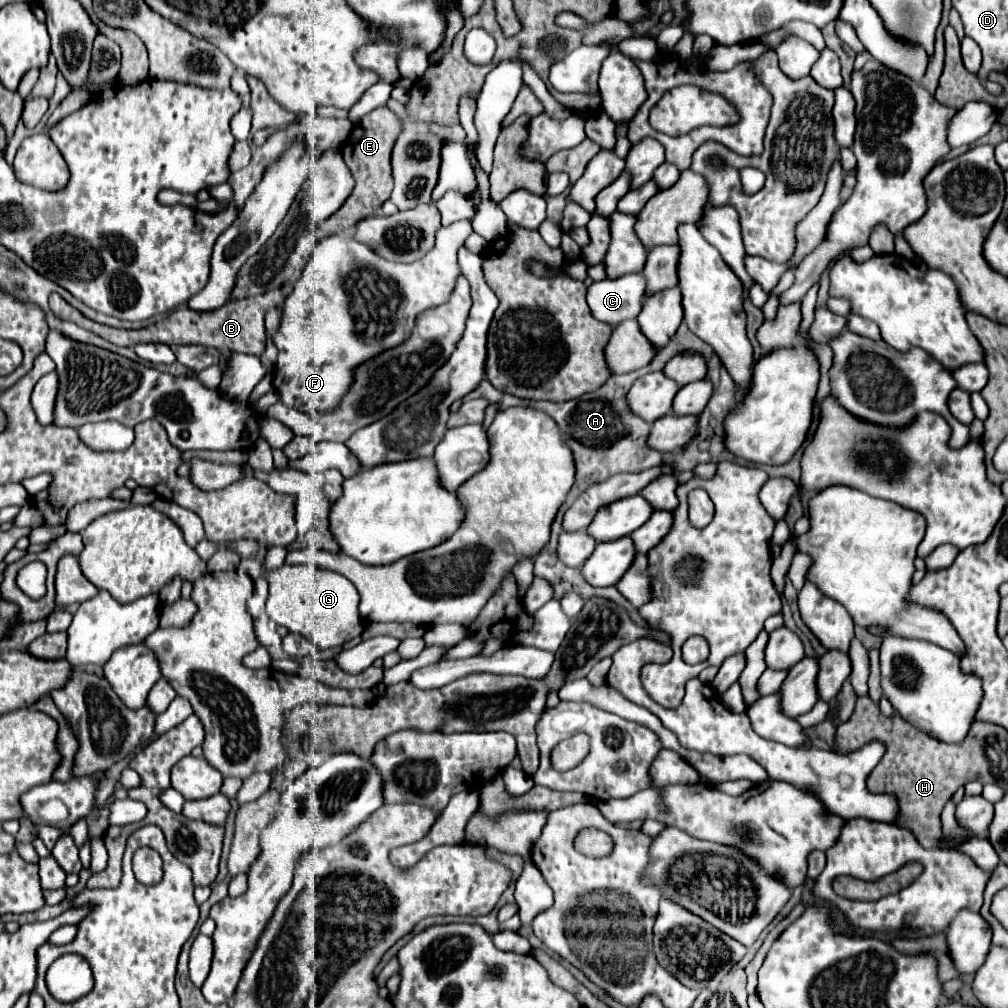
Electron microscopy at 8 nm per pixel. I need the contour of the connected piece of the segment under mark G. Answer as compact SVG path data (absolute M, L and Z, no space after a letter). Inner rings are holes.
M282 564L280 568L270 570L266 580L270 586L266 614L290 632L306 636L320 650L338 648L362 634L364 626L358 612L358 590L344 576L306 564Z

